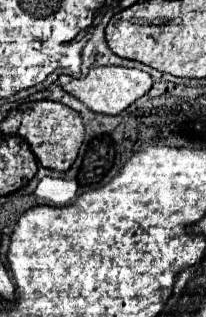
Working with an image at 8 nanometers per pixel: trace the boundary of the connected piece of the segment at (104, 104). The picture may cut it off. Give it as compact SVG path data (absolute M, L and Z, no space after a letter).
M102 66L102 68L92 68L86 76L82 78L72 78L68 74L60 76L60 86L76 96L80 102L84 102L90 110L100 112L100 114L120 114L126 110L132 102L136 102L140 96L144 96L152 88L152 78L150 74L138 70L138 68L124 68L124 66Z

